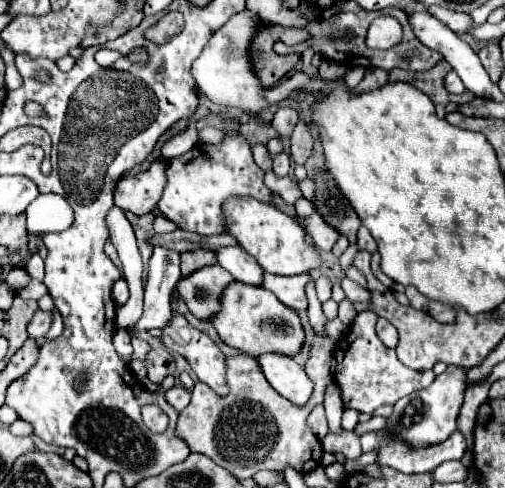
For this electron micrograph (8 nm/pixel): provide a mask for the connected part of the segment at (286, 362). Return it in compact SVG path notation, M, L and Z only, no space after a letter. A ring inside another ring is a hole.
M264 354L258 358L258 362L266 380L280 396L288 398L296 406L306 406L314 384L302 366L298 366L292 358L280 354Z

